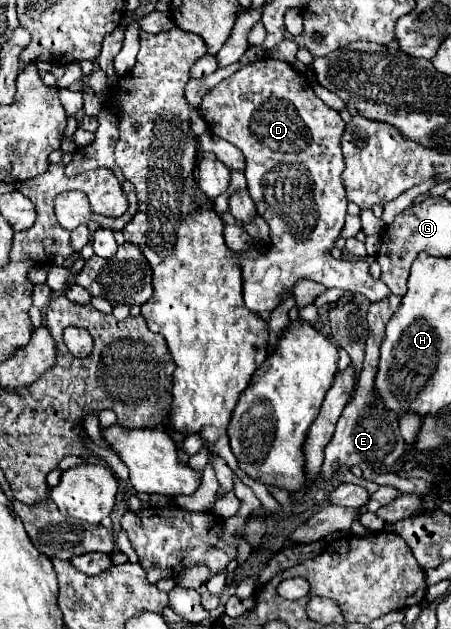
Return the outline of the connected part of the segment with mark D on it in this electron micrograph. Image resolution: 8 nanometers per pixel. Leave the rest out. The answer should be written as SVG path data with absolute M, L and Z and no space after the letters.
M262 58L258 62L242 66L232 76L214 86L200 104L208 130L222 140L228 140L242 150L246 160L248 192L256 204L258 214L270 224L270 248L260 258L248 258L244 252L236 254L242 270L242 296L250 312L266 314L280 304L280 296L294 288L302 278L316 280L326 288L342 288L346 292L360 292L372 302L388 296L390 290L382 280L374 280L368 272L366 260L336 260L330 250L334 248L346 218L346 190L342 184L344 160L340 150L340 136L344 134L344 120L336 110L326 106L310 88L306 76L296 72L288 62Z

